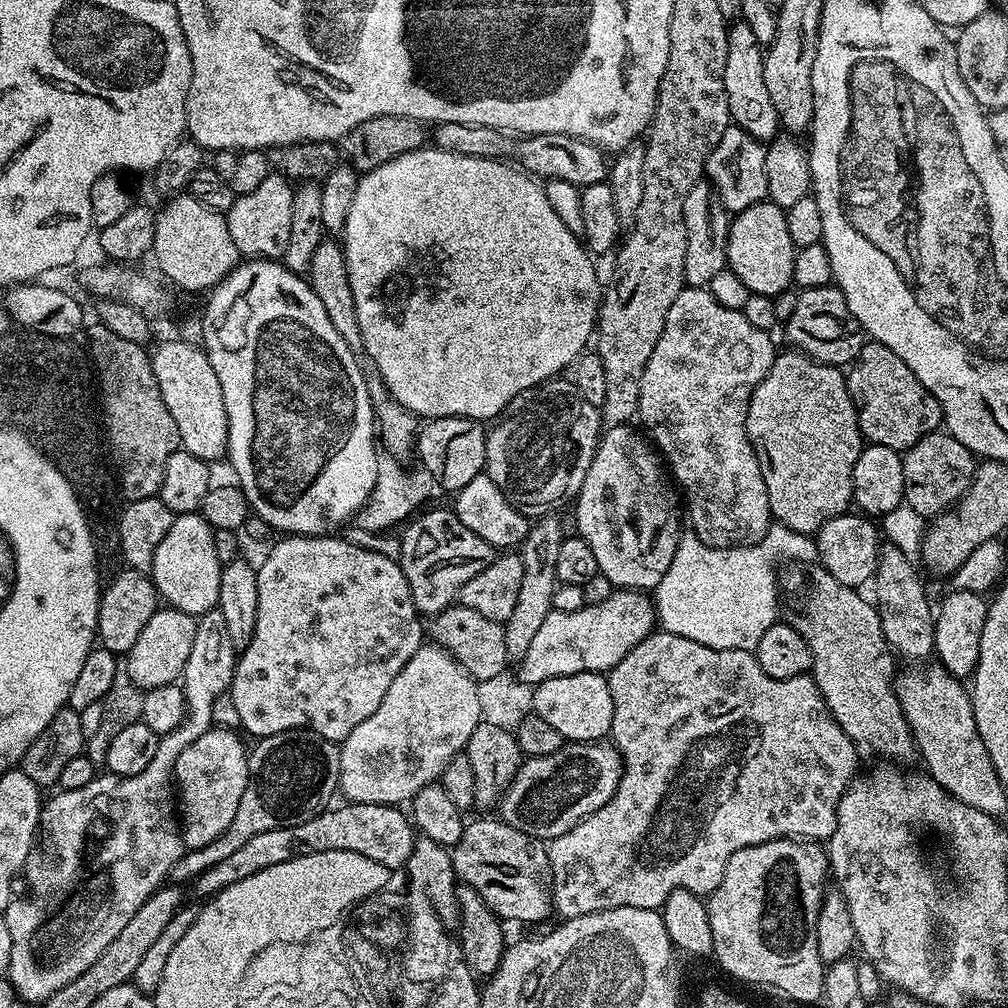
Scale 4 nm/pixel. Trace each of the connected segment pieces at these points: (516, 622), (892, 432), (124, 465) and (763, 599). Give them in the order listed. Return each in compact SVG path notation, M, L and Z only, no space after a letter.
M544 514L540 521L529 527L523 544L519 545L518 555L522 562L522 587L518 589L518 602L510 618L503 621L506 634L506 650L513 661L520 661L530 646L530 638L534 638L546 614L553 611L552 599L558 587L555 566L558 562L558 550L562 547L566 529L555 520L555 515Z
M865 342L847 369L846 379L860 434L868 444L890 446L890 450L903 454L926 434L941 427L944 415L938 398L918 382L914 370L910 370L894 350L875 342Z
M98 322L89 323L86 328L86 333L87 332L88 348L86 347L86 352L90 357L91 363L94 365L95 375L96 372L98 375L100 375L100 384L98 380L98 404L100 400L101 406L104 407L104 424L102 420L102 432L106 437L106 444L109 444L109 446L112 447L112 452L114 455L116 455L117 462L120 463L120 476L118 472L119 491L122 493L123 499L128 502L141 500L142 498L150 498L151 496L157 495L157 493L159 493L160 487L162 486L162 474L164 473L164 467L170 458L170 454L174 454L180 448L180 435L178 434L178 426L174 422L174 418L170 414L170 410L166 410L166 402L162 402L162 390L158 390L158 382L154 378L152 357L146 351L145 345L135 344L134 342L126 342L126 338L118 338L118 334L113 334L111 330L106 330L106 326L102 326Z
M773 523L772 527L768 529L768 534L761 544L753 544L751 548L715 548L714 546L706 546L706 542L699 540L695 532L691 530L685 531L681 535L680 541L677 542L674 558L671 559L666 574L662 575L662 580L658 582L654 589L654 603L659 627L670 634L690 638L690 642L702 642L702 646L710 646L714 650L746 650L752 652L758 646L759 640L762 639L762 634L766 634L766 630L770 630L770 626L777 623L778 620L778 616L776 616L776 596L778 600L778 567L776 568L776 563L779 560L784 560L783 562L805 562L804 560L815 561L816 559L816 542L812 536L804 536L800 532L790 530L778 523Z

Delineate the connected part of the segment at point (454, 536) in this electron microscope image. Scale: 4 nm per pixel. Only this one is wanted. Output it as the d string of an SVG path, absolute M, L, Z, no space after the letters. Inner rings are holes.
M436 508L433 512L423 512L403 529L405 532L400 540L398 563L406 574L416 611L421 617L434 618L443 608L452 607L459 597L460 588L466 586L466 582L470 582L474 574L486 570L486 566L490 566L498 552L490 546L490 542L485 542L483 538L478 538L478 534L466 530L466 526L458 522L455 511L448 509L447 512L444 508Z

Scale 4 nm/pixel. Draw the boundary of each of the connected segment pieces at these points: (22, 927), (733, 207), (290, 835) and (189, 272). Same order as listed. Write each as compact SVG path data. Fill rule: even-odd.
M213 610L199 616L194 646L190 649L190 658L186 658L182 677L188 711L184 713L184 720L179 726L159 737L158 750L154 750L150 766L146 766L142 774L133 776L100 774L86 782L82 790L57 791L56 796L43 801L40 828L43 835L44 832L48 835L60 861L53 866L49 882L34 885L32 893L25 900L9 900L2 912L6 926L10 926L10 964L6 979L29 1005L36 1006L48 1000L55 991L69 985L90 969L105 953L106 946L125 929L126 922L171 877L174 862L184 856L186 849L178 823L178 804L174 799L175 762L186 747L214 727L214 702L218 702L218 698L231 689L237 659L238 650L230 642L230 633L226 631L222 614Z
M730 126L722 138L718 138L718 146L710 154L704 167L704 176L716 194L719 207L729 214L746 210L755 204L768 199L766 190L766 147L755 140L750 133L741 128Z
M344 802L341 805L341 808L325 808L322 814L310 818L310 822L302 822L302 826L278 826L274 830L254 834L254 838L248 839L234 854L229 854L223 862L210 866L210 870L191 881L193 894L211 898L226 890L226 886L234 886L234 882L242 882L242 878L258 874L258 870L267 870L270 866L278 866L306 854L326 854L330 850L362 854L362 858L370 858L390 870L403 869L407 865L418 835L407 811L390 804Z
M177 194L167 201L164 209L156 212L154 246L150 253L160 272L172 284L188 292L204 292L220 284L241 263L240 252L230 238L225 213L202 206L198 198Z

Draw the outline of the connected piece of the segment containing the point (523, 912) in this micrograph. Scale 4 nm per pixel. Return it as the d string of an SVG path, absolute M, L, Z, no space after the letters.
M499 818L476 820L465 823L460 841L451 849L452 865L456 879L468 884L490 906L501 921L521 920L522 923L536 924L550 916L550 892L540 881L542 864L532 853L533 841L522 830L505 824Z

